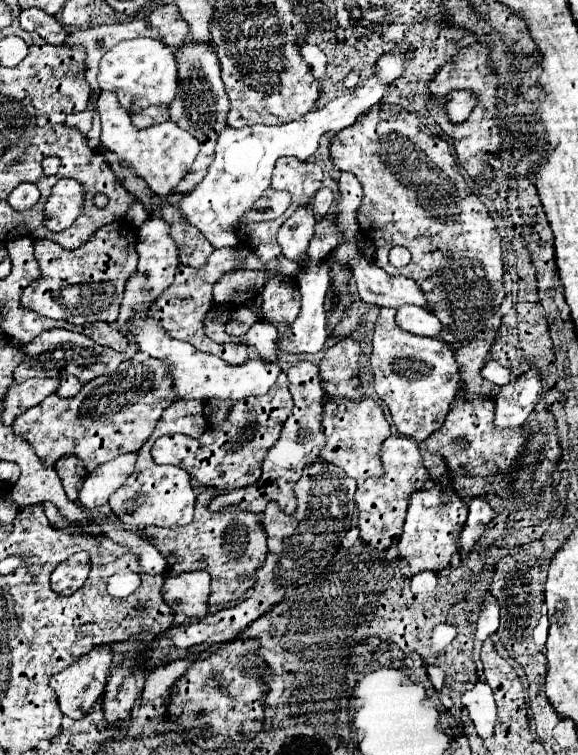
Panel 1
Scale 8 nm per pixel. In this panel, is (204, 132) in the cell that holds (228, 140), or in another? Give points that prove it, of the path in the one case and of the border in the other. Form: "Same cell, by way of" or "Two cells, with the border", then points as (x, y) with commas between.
Two cells, with the border (193, 191), (195, 186), (203, 181), (211, 162), (214, 160), (216, 137), (228, 125)

